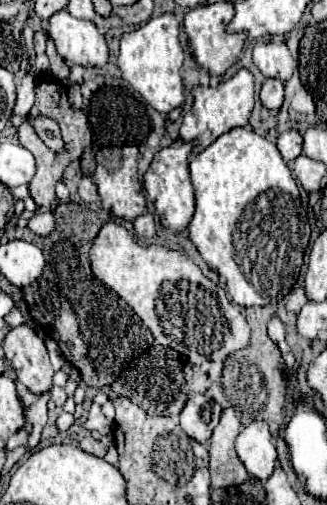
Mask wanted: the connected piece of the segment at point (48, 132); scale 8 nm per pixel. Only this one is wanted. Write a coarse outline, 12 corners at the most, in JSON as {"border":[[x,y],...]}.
{"border":[[36,117],[38,137],[56,155],[64,153],[58,123]]}

